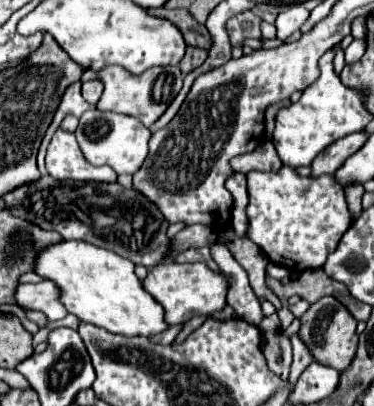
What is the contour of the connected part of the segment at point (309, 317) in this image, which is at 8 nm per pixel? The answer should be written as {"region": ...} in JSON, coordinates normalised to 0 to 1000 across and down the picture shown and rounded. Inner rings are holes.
{"region":[[[888,727],[856,732],[845,746],[829,751],[829,761],[802,781],[802,830],[829,855],[845,889],[893,904],[898,914],[920,914],[936,899],[936,884],[947,879],[957,830],[952,820],[952,786],[936,776],[936,766]]]}

